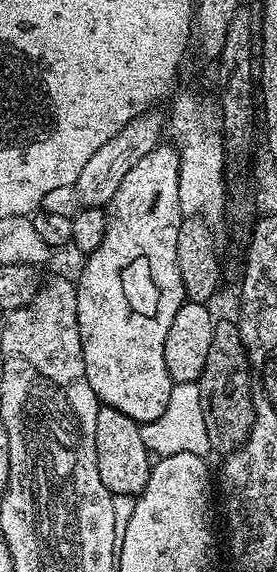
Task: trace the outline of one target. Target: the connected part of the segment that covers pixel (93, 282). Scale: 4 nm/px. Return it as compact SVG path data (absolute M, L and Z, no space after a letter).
M160 145L154 147L133 169L129 169L128 175L121 181L117 193L106 205L107 224L105 225L105 238L95 252L86 256L83 272L75 283L77 293L77 325L81 333L81 353L85 357L85 377L89 377L89 385L93 385L93 393L104 407L121 409L125 417L133 417L133 421L140 425L149 421L157 421L161 413L165 413L165 405L169 405L169 393L173 386L169 377L169 369L165 369L165 337L173 322L173 317L181 309L185 302L183 298L183 286L181 285L181 273L177 269L177 229L181 229L184 221L184 213L177 197L177 181L179 180L179 153L171 145Z

